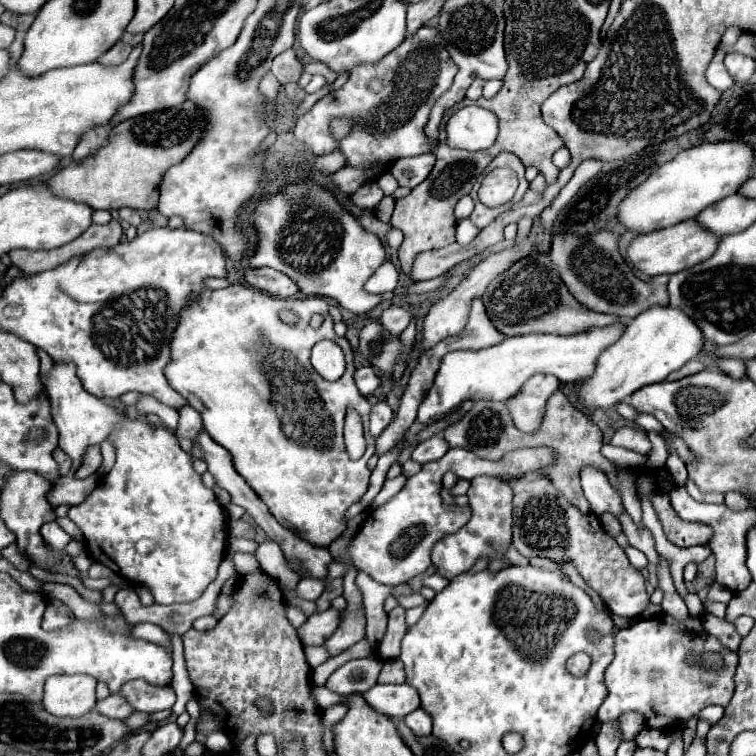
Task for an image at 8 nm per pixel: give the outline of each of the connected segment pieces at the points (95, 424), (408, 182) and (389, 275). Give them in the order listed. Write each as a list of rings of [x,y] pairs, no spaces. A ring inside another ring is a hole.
[[[54,362],[54,366],[50,368],[50,374],[46,374],[44,378],[40,376],[40,382],[52,404],[52,418],[60,432],[60,448],[72,458],[72,462],[74,462],[72,470],[76,470],[80,466],[80,460],[82,460],[86,448],[106,440],[110,436],[110,432],[126,416],[122,412],[118,412],[116,408],[104,404],[100,398],[88,394],[82,388],[80,380],[76,378],[76,368],[72,362]]]
[[[432,152],[412,156],[412,158],[398,158],[392,164],[390,174],[398,180],[400,186],[414,188],[430,174],[430,170],[434,168],[434,162],[436,162],[436,156]]]
[[[384,262],[376,274],[366,282],[366,290],[370,294],[384,294],[384,292],[392,292],[398,284],[398,272],[390,262]]]

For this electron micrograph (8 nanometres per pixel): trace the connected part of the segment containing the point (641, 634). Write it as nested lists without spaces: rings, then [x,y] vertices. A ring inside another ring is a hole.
[[[662,614],[662,622],[656,618],[636,620],[630,628],[616,632],[616,656],[614,656],[614,662],[605,671],[608,696],[598,710],[598,722],[604,724],[604,722],[614,720],[626,712],[638,712],[646,718],[646,724],[650,728],[656,728],[656,730],[666,730],[672,722],[674,722],[674,726],[682,726],[686,720],[690,720],[692,716],[696,716],[702,708],[706,708],[710,704],[718,704],[724,708],[728,706],[728,702],[734,694],[734,670],[736,670],[736,666],[738,666],[738,652],[728,650],[726,646],[720,644],[718,638],[710,636],[704,630],[700,616],[688,616],[686,620],[678,620],[674,616]],[[692,648],[696,652],[720,652],[724,658],[724,664],[726,664],[724,672],[702,672],[702,670],[688,666],[684,658]]]

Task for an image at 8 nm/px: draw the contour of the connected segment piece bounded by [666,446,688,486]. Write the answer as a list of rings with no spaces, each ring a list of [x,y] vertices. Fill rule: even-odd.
[[[668,446],[668,452],[670,452],[670,458],[668,458],[668,462],[666,462],[666,468],[668,468],[668,472],[672,474],[672,478],[674,478],[674,482],[678,484],[678,486],[684,486],[684,482],[688,480],[688,474],[686,474],[686,466],[678,460],[678,456],[670,450],[670,446]]]

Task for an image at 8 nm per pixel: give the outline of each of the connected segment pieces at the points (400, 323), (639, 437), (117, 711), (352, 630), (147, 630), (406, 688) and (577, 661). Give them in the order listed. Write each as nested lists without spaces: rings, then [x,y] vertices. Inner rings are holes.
[[[396,306],[396,308],[384,310],[380,322],[382,322],[382,326],[384,326],[390,334],[402,334],[404,328],[408,326],[410,318],[412,318],[412,314],[410,314],[406,308]]]
[[[628,426],[618,428],[610,442],[612,442],[614,446],[622,446],[622,448],[628,448],[628,450],[632,450],[632,452],[640,452],[640,454],[644,454],[644,456],[646,456],[646,454],[650,452],[650,448],[652,448],[652,444],[650,444],[650,440],[648,440],[648,436],[646,436],[644,430],[640,430],[640,428],[628,428]]]
[[[110,694],[104,700],[96,702],[96,710],[108,718],[116,718],[116,720],[124,720],[128,718],[134,710],[130,710],[130,706],[126,706],[126,700],[120,694]]]
[[[350,568],[348,574],[344,576],[344,598],[348,600],[346,610],[342,612],[340,618],[340,626],[334,632],[334,636],[324,642],[324,648],[328,648],[328,652],[332,656],[340,654],[342,650],[350,648],[352,644],[360,642],[366,634],[366,618],[364,618],[364,606],[362,606],[362,592],[356,586],[356,570]]]
[[[150,622],[134,624],[134,626],[130,628],[130,636],[134,636],[134,638],[142,638],[142,640],[150,640],[150,642],[158,642],[160,646],[166,646],[168,650],[172,648],[168,634],[166,634],[160,626],[150,624]]]
[[[376,684],[364,694],[364,698],[374,710],[390,718],[404,718],[420,708],[420,696],[410,684]]]
[[[579,652],[576,653],[576,656],[571,656],[567,663],[566,668],[574,676],[582,676],[586,674],[586,670],[590,667],[590,658],[586,656],[586,653]]]

